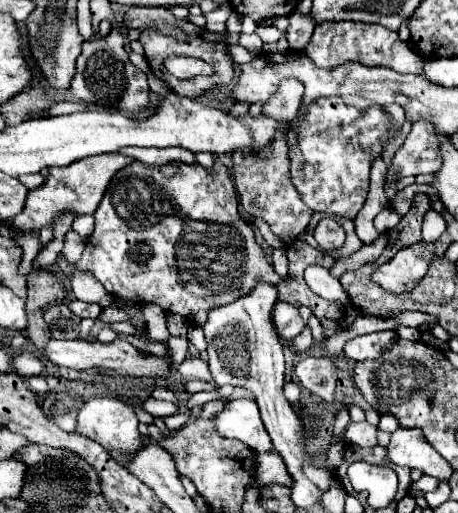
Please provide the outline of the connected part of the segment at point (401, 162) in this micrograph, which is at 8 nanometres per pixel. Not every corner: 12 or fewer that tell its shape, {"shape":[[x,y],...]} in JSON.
{"shape":[[415,122],[387,168],[387,184],[433,174],[441,156],[433,126]]}

